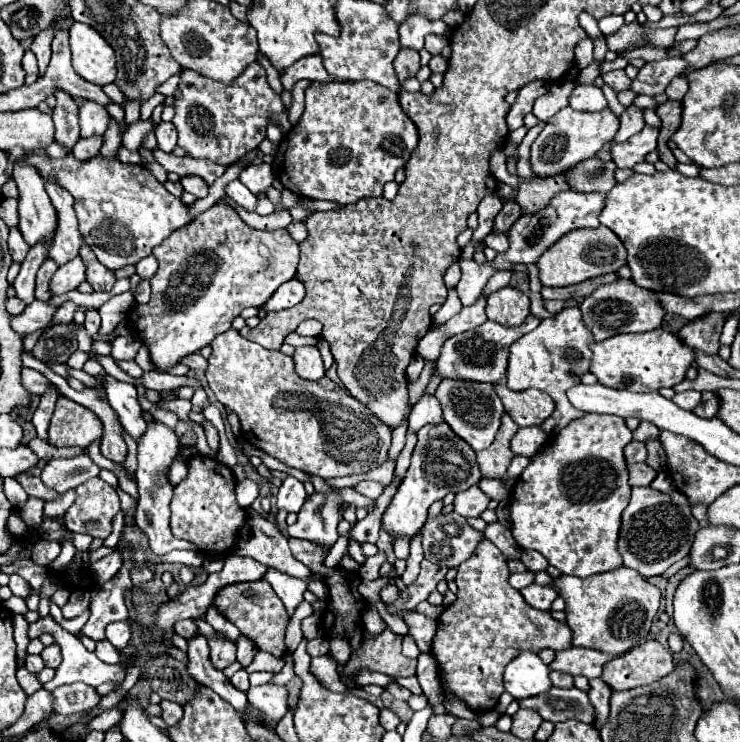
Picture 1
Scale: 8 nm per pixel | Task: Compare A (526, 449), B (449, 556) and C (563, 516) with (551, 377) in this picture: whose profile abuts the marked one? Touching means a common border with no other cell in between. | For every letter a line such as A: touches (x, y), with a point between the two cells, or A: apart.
A: touches (544, 430)
B: apart
C: touches (568, 423)

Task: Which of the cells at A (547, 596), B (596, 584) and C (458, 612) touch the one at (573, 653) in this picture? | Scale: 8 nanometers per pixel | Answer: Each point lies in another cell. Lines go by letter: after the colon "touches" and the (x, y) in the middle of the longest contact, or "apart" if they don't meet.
A: apart
B: touches (594, 649)
C: touches (563, 649)

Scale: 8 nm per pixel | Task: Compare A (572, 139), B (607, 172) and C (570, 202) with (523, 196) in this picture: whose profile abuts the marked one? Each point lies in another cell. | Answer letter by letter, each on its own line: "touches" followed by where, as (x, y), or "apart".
A: touches (551, 176)
B: touches (567, 181)
C: touches (547, 204)

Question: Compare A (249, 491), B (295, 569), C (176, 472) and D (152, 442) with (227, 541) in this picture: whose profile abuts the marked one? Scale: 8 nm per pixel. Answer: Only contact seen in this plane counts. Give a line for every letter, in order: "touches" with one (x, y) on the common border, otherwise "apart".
A: touches (236, 496)
B: touches (246, 515)
C: touches (184, 477)
D: touches (171, 530)

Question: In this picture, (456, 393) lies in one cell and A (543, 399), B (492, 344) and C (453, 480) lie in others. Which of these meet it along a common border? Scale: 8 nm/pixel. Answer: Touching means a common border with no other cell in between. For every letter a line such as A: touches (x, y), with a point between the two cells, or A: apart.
A: touches (499, 398)
B: touches (467, 379)
C: touches (459, 435)

